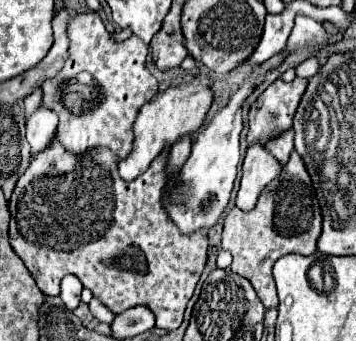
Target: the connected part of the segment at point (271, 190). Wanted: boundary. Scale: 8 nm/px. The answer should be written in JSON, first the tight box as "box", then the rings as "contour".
{"box":[223,151,321,309],"contour":[[[293,151],[289,161],[283,165],[281,175],[273,179],[259,195],[257,205],[251,211],[233,207],[225,217],[223,227],[223,249],[233,255],[231,269],[249,279],[257,291],[257,297],[267,309],[277,307],[277,289],[273,281],[273,265],[287,253],[315,253],[315,243],[321,235],[321,209],[313,195],[303,193],[297,183],[309,189],[311,179],[303,161]]]}

